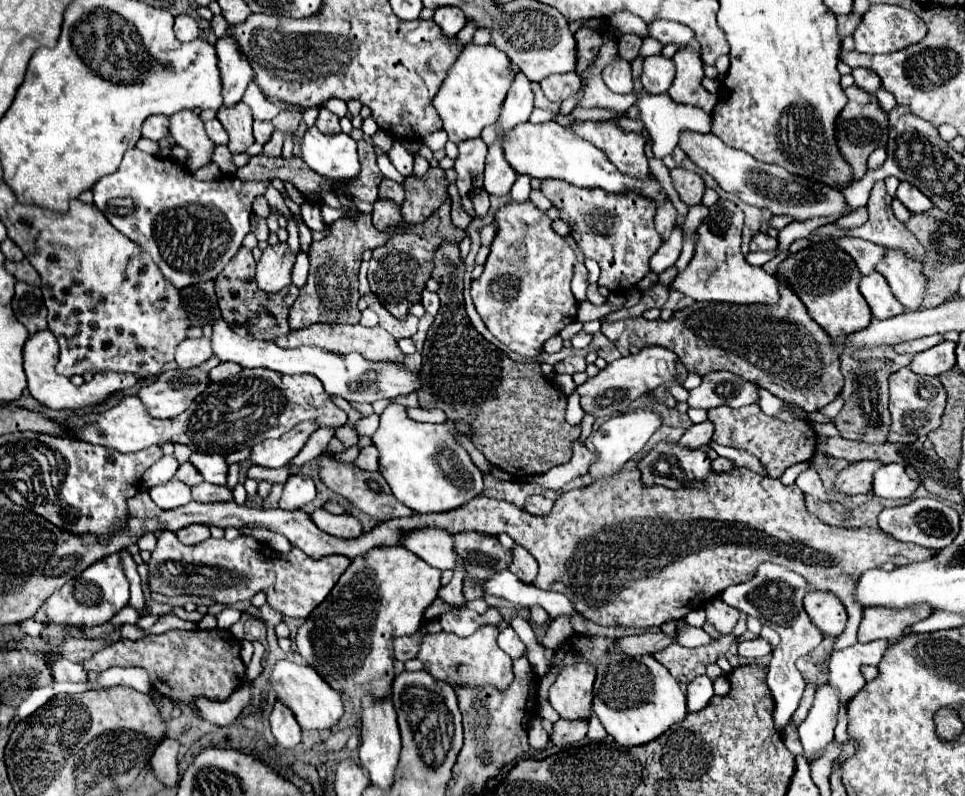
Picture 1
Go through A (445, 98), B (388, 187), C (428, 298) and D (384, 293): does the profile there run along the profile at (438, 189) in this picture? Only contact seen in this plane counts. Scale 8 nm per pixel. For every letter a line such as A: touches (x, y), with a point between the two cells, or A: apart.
A: apart
B: touches (403, 194)
C: apart
D: touches (426, 218)

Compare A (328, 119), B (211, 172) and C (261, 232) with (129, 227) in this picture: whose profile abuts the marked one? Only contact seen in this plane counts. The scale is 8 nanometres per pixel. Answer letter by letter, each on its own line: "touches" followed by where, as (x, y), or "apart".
A: apart
B: touches (205, 180)
C: touches (250, 222)

